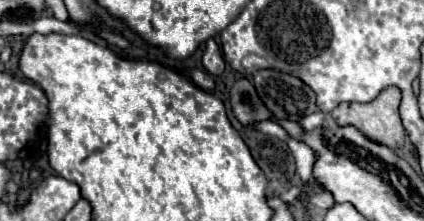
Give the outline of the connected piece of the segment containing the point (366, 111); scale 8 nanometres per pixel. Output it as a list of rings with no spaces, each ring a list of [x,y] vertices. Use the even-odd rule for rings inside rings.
[[[389,86],[373,102],[339,104],[331,114],[339,126],[353,124],[373,142],[397,150],[403,146],[407,136],[399,116],[399,104],[401,90],[397,86]]]

